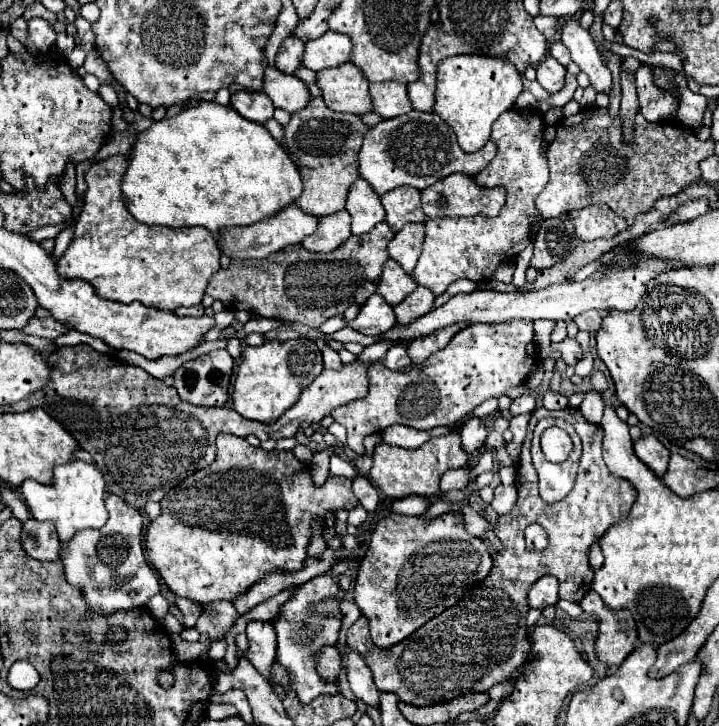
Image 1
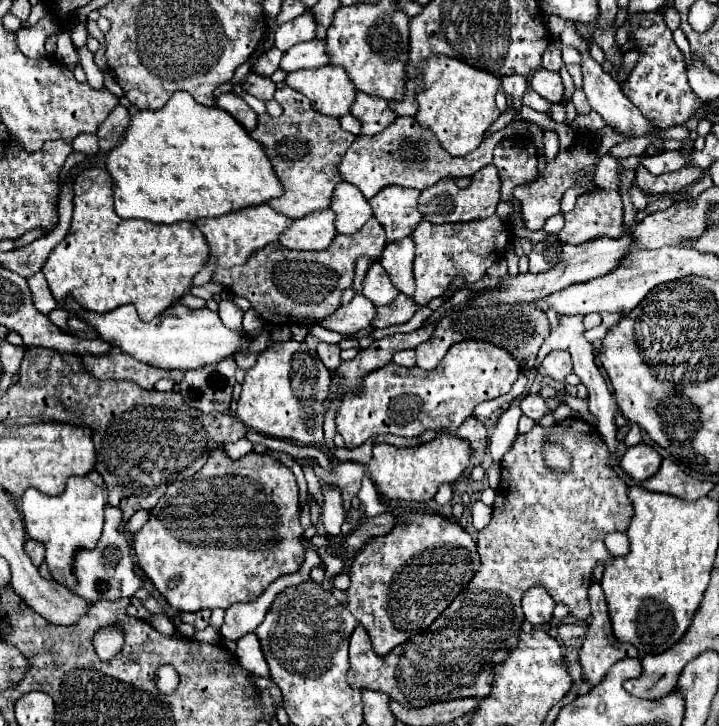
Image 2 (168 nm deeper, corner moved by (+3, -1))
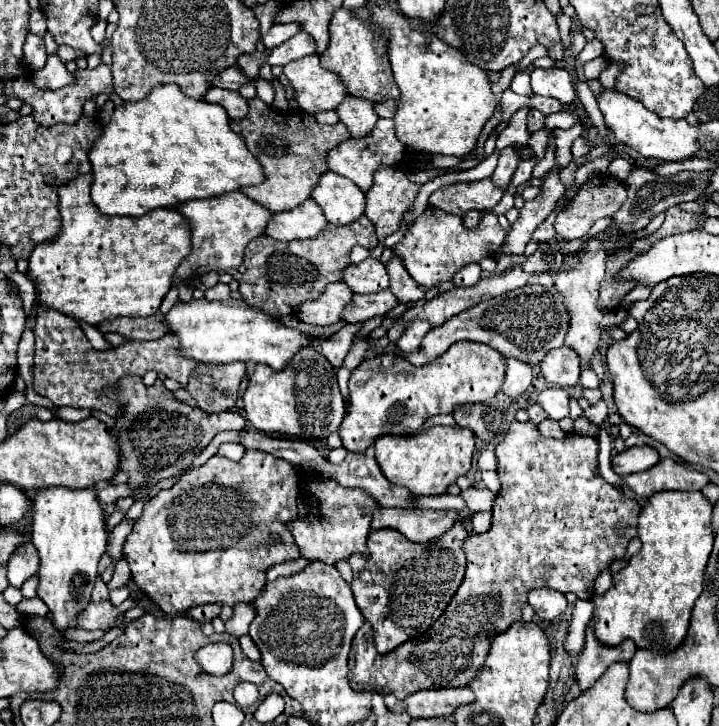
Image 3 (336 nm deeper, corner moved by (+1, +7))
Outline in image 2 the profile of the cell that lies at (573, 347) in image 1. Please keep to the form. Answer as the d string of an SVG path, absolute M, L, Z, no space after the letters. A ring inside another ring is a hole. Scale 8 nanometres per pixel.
M558 350L550 352L550 354L542 360L538 372L540 372L540 376L548 376L548 378L552 378L552 380L556 380L556 382L564 382L566 376L572 374L570 354L568 354L568 352L562 352L562 350L560 350L560 352L558 352Z

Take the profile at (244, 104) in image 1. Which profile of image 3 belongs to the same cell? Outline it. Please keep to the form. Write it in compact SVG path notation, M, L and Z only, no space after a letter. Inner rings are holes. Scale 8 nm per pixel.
M210 88L208 96L204 96L206 102L214 102L220 104L230 118L240 120L248 114L248 100L240 96L240 92L232 92L226 88Z

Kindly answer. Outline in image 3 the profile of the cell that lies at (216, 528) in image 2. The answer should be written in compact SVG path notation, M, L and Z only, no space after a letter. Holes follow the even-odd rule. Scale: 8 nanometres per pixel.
M246 450L244 458L238 462L214 454L204 466L182 474L172 488L160 490L144 504L144 514L136 520L124 542L124 554L138 588L170 616L208 602L228 606L238 602L254 602L266 584L266 570L270 566L300 558L300 548L292 538L286 538L290 532L286 524L298 516L298 494L298 474L286 460L260 450Z

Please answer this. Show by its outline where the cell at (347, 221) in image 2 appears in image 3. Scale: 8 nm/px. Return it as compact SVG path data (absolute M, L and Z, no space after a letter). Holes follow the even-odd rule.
M326 172L322 176L318 188L312 192L312 198L324 210L326 220L336 226L352 224L366 208L364 192L352 180L334 172Z

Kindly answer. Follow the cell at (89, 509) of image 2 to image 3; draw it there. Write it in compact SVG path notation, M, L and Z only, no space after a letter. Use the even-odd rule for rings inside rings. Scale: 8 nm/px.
M48 486L34 492L32 498L32 544L40 554L38 596L54 614L58 630L74 628L76 614L88 606L96 580L98 560L106 548L106 528L96 488L70 490Z

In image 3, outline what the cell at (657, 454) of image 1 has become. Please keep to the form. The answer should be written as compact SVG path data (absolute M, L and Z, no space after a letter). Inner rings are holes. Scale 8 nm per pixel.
M634 446L612 458L612 468L620 476L628 476L634 472L642 472L652 468L660 460L656 448L652 446Z

